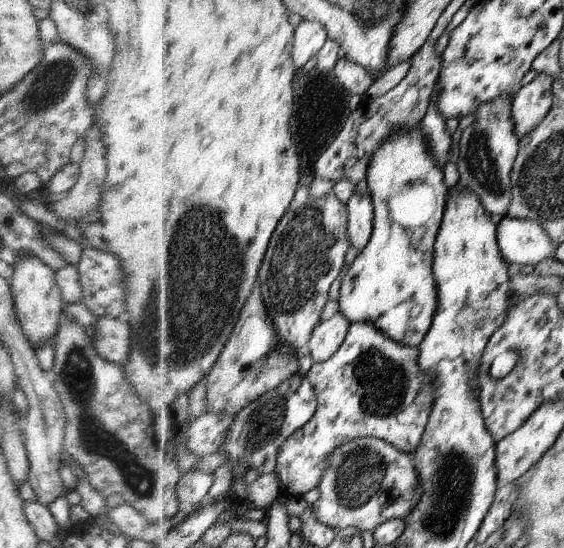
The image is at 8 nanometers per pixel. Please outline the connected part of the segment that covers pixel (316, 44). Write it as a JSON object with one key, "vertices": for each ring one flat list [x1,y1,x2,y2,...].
{"vertices":[[304,19,297,27,293,60,299,71,319,53,330,39,328,28,321,21]]}

